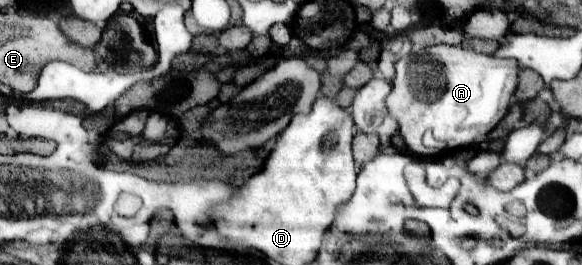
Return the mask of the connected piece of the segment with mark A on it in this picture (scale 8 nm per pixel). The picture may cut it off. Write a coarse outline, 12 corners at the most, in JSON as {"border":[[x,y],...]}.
{"border":[[435,45],[399,59],[387,111],[431,157],[485,141],[519,65]]}

